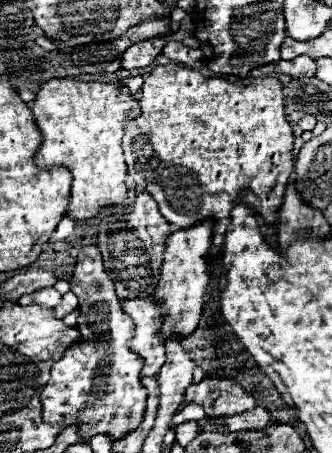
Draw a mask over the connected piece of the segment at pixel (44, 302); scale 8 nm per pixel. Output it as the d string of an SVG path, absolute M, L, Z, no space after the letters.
M44 288L44 290L38 290L38 292L32 292L32 294L26 294L18 300L18 304L22 306L28 306L32 302L44 306L44 308L54 308L58 302L62 300L62 294L56 292L54 288Z

